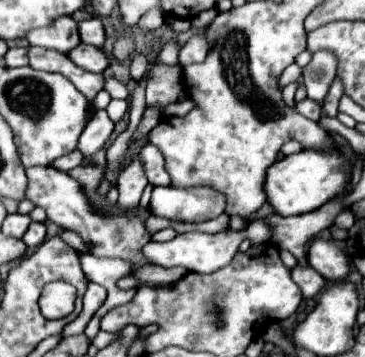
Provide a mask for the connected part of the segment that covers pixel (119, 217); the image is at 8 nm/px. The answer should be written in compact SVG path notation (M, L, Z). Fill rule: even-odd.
M34 166L26 170L28 176L28 188L26 188L26 200L32 200L36 206L42 206L52 222L56 222L62 228L72 228L80 234L84 244L88 244L90 254L98 258L120 258L132 264L132 272L136 272L142 266L154 264L142 254L142 248L146 242L150 242L152 234L146 230L144 218L138 214L120 212L114 216L100 214L92 202L88 200L84 186L68 176L66 172L54 170L50 166Z

